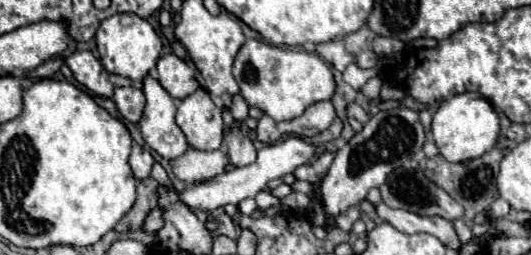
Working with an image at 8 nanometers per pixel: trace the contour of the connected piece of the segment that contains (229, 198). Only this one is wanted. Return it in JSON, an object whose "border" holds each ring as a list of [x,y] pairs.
{"border":[[[287,137],[287,139],[283,139],[281,143],[273,143],[273,145],[263,147],[263,149],[257,153],[257,161],[255,161],[255,163],[245,165],[245,167],[239,167],[239,169],[233,169],[233,171],[227,171],[227,173],[221,173],[221,175],[217,175],[217,177],[209,179],[209,181],[195,183],[195,185],[191,185],[191,187],[187,187],[187,189],[183,189],[183,191],[177,191],[177,189],[173,187],[171,179],[165,177],[167,173],[165,173],[165,169],[163,169],[159,163],[153,165],[153,173],[151,173],[151,175],[153,175],[161,185],[165,185],[169,191],[175,191],[175,193],[179,195],[181,203],[187,205],[193,213],[197,213],[197,211],[215,211],[215,209],[219,209],[219,207],[225,207],[227,203],[239,205],[239,201],[243,201],[243,199],[247,199],[247,197],[255,197],[259,191],[267,189],[269,181],[277,181],[277,179],[281,179],[281,177],[293,173],[299,165],[305,165],[305,163],[315,155],[315,151],[317,151],[317,147],[311,145],[311,143],[307,143],[307,141],[303,141],[303,137]]]}

